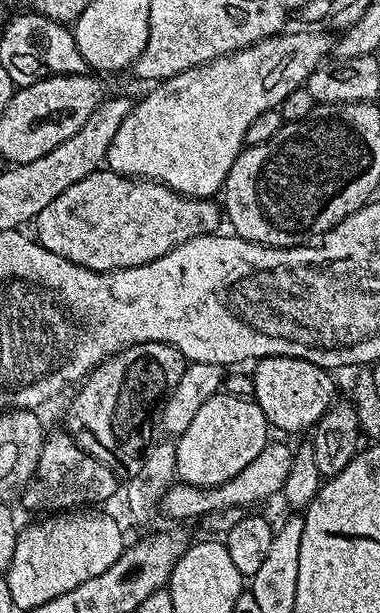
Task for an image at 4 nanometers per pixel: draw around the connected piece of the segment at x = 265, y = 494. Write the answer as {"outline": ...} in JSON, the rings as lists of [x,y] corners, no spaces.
{"outline":[[[271,440],[260,451],[260,455],[256,455],[256,459],[252,459],[252,463],[248,463],[248,467],[244,467],[244,471],[240,471],[240,475],[232,475],[232,479],[228,479],[219,485],[188,485],[185,483],[175,483],[171,485],[166,496],[161,501],[161,508],[166,509],[166,513],[171,517],[171,522],[186,523],[182,521],[190,521],[201,518],[205,513],[212,511],[220,511],[221,508],[238,508],[249,507],[257,501],[266,501],[269,497],[278,497],[283,492],[285,480],[288,479],[288,473],[292,469],[294,454],[291,446],[281,445],[280,442]]]}

